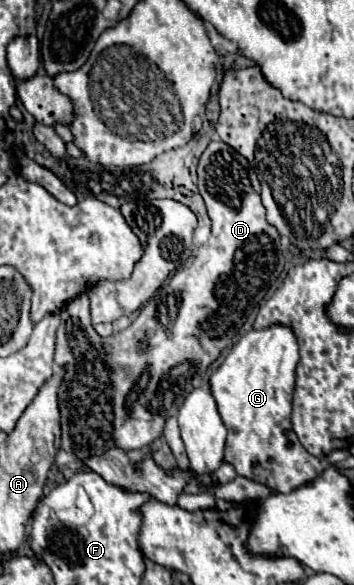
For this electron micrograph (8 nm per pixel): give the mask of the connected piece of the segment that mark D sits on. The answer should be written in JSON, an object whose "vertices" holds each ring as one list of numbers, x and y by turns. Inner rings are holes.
{"vertices":[[213,139,199,159,197,175,199,193,205,199,213,229,209,241,199,247,191,267,179,269,171,277,169,285,159,291,157,299,151,299,143,311,139,311,139,317,129,325,129,329,119,331,113,337,100,337,93,328,85,293,71,299,61,311,55,351,55,363,65,367,65,375,59,385,61,447,73,453,77,459,101,455,111,447,129,451,151,445,163,433,167,415,175,415,183,397,191,393,191,389,203,385,201,375,205,375,207,367,221,355,225,347,229,347,251,311,259,305,267,289,283,271,283,261,277,261,279,233,265,219,265,209,259,197,259,179,249,161,221,139],[161,307,165,309,167,327,159,321]]}

